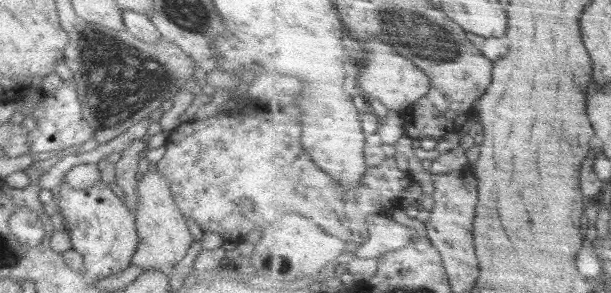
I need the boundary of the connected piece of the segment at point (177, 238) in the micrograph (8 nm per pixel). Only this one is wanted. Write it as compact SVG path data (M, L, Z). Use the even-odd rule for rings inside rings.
M148 171L137 182L137 207L135 208L135 223L139 234L139 246L132 258L132 266L164 266L178 264L187 258L188 249L194 236L188 229L186 218L174 202L168 179L159 171Z

